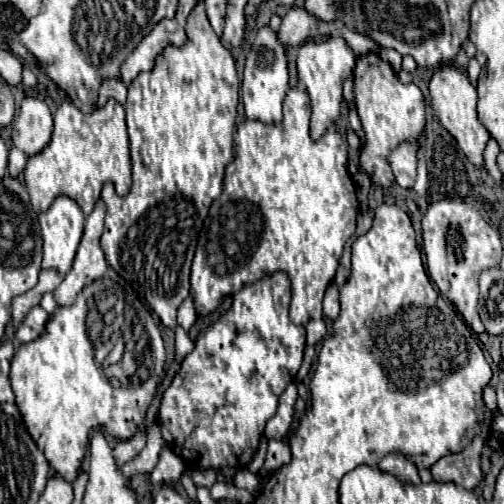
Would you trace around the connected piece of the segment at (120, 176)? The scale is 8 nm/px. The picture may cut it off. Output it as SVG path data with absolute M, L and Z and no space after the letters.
M107 100L107 106L91 114L83 114L71 102L63 102L53 118L55 128L51 142L39 154L31 156L25 168L25 186L35 212L45 212L57 196L69 196L87 216L99 200L99 192L105 182L113 182L115 192L119 196L127 196L131 188L131 156L125 108L115 100Z

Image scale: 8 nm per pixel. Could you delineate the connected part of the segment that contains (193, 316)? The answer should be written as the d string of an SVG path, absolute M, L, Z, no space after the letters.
M189 296L189 298L181 304L181 308L179 308L177 322L181 324L181 328L183 328L185 332L189 332L189 328L195 324L195 320L197 320L197 312L195 312L195 308L193 308L193 298Z

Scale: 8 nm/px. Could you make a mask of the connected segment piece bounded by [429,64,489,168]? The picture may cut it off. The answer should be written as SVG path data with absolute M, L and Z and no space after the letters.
M451 64L437 68L429 82L429 94L431 94L431 108L435 116L441 120L443 128L449 130L449 134L457 140L459 148L465 152L469 162L475 164L477 168L483 168L483 148L489 140L489 132L477 118L477 90L469 82L467 74Z

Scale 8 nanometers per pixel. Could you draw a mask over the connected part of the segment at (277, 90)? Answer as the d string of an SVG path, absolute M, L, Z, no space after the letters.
M267 26L259 30L253 40L253 46L247 54L247 64L243 70L241 82L241 100L245 108L245 116L249 120L259 120L263 124L279 124L281 122L281 104L289 90L289 76L287 76L287 54L281 48L277 34L271 32Z

